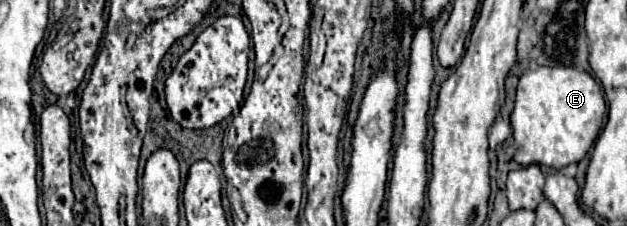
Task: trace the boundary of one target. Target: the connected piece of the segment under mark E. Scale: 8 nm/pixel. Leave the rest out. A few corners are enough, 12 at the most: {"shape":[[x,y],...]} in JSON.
{"shape":[[588,72],[520,76],[510,116],[522,166],[578,164],[602,126]]}

